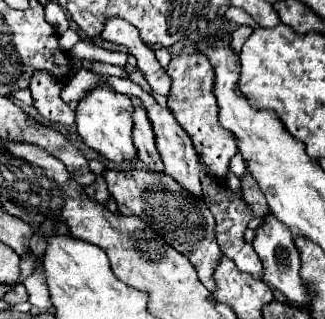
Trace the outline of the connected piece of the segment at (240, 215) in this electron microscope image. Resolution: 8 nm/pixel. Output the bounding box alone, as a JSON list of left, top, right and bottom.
[203,171,269,279]

